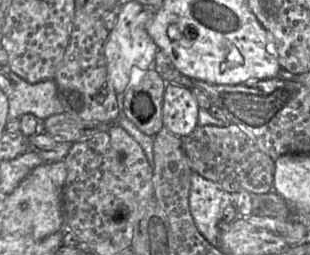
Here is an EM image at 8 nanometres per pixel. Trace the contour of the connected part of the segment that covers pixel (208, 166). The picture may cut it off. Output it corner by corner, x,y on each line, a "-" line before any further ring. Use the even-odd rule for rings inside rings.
198,125
191,134
181,139
192,171
220,185
226,192
267,194
273,191
275,161
263,153
237,125

